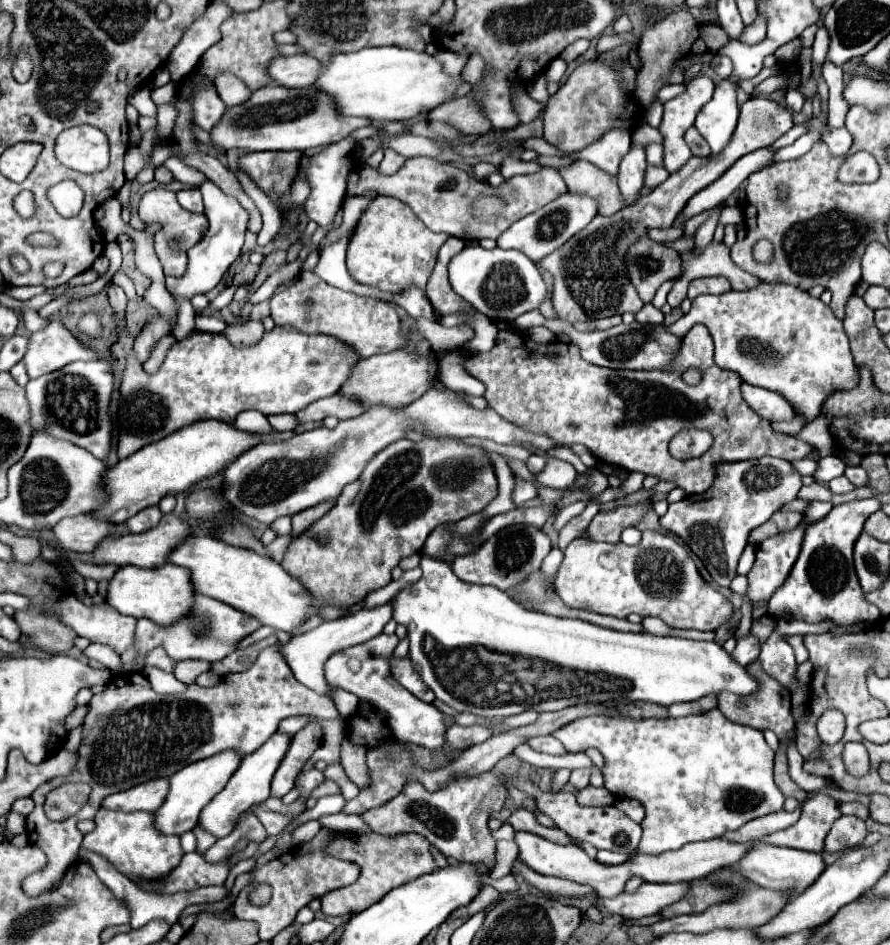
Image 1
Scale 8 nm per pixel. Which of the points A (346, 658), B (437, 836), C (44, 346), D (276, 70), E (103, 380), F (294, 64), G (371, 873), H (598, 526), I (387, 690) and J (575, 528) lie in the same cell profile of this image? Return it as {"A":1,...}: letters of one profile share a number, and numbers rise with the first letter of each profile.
{"A":1,"B":2,"C":3,"D":4,"E":5,"F":4,"G":6,"H":7,"I":1,"J":8}

